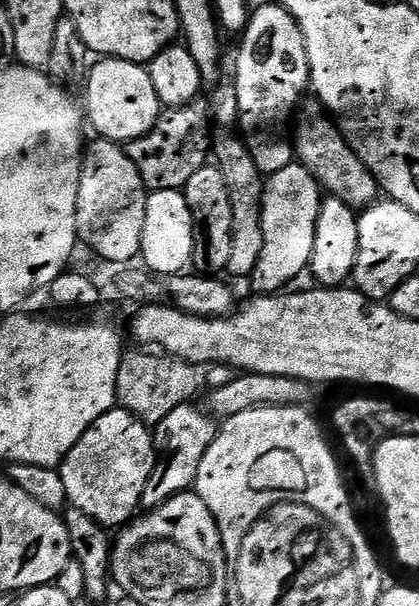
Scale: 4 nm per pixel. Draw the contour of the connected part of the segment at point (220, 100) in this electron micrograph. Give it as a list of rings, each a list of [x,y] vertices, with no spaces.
[[[221,77],[214,87],[214,98],[210,100],[210,118],[222,129],[215,131],[210,142],[210,150],[214,155],[215,165],[219,166],[226,188],[230,192],[230,212],[232,213],[232,243],[230,244],[230,260],[227,273],[250,276],[258,264],[258,256],[262,256],[262,199],[266,185],[265,175],[261,174],[258,164],[254,164],[254,156],[248,150],[248,143],[233,127],[240,121],[238,112],[238,92],[236,83],[231,77]]]

